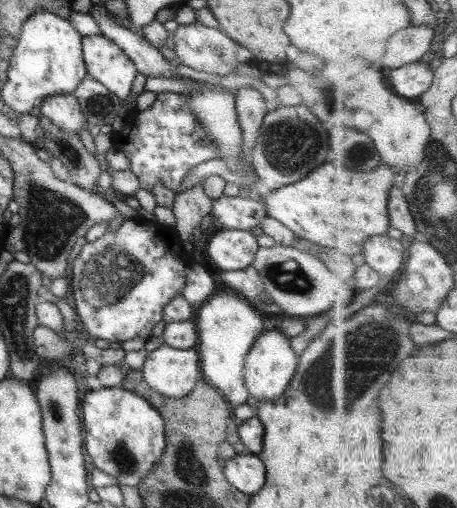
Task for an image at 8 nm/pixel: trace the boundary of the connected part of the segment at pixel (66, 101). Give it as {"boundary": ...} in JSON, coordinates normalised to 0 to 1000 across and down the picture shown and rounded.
{"boundary":[[[118,185],[105,189],[90,203],[88,226],[107,234],[116,248],[138,260],[164,264],[190,252],[186,228],[177,220],[177,211],[168,195],[158,185]]]}

